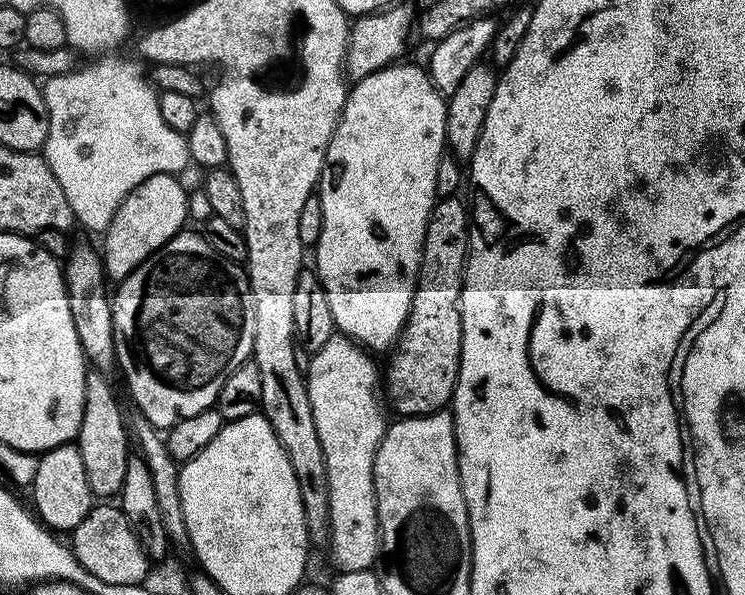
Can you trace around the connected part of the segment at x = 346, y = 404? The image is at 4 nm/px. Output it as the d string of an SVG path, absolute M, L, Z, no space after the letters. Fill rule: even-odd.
M334 334L322 350L311 353L306 383L318 442L326 454L330 490L330 549L341 572L369 570L380 556L380 523L376 513L374 458L384 437L386 419L376 393L376 364L365 349L347 336Z

